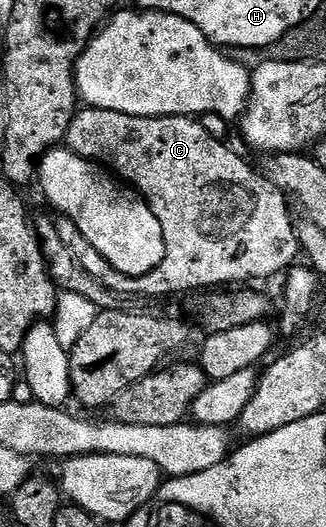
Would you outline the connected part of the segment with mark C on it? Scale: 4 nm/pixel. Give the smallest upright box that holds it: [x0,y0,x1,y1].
[56,107,301,297]

